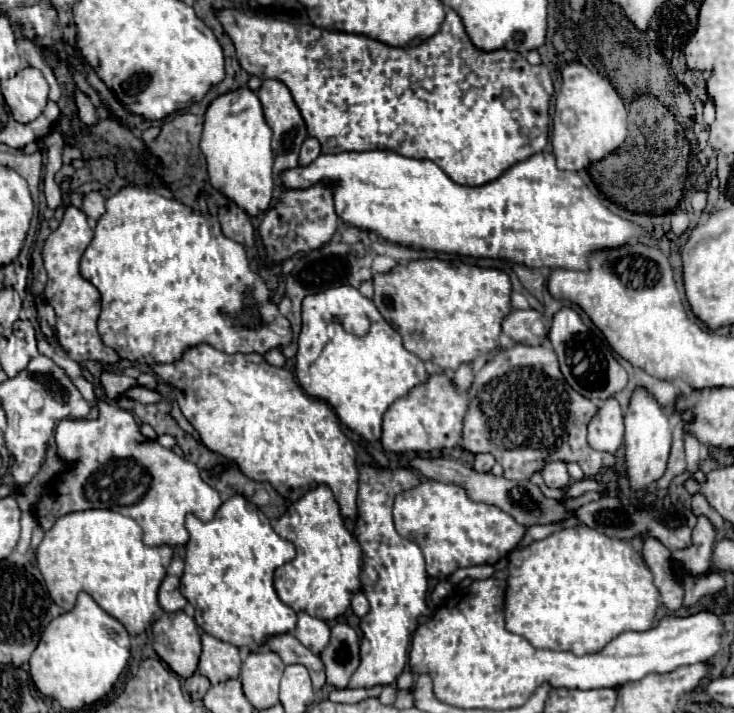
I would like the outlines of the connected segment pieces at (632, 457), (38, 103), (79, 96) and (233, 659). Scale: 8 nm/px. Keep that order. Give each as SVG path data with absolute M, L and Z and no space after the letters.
M638 386L630 398L630 408L624 418L626 424L626 470L632 488L646 488L652 482L656 482L664 470L666 470L666 460L670 454L670 442L672 442L672 430L668 416L664 408L658 404L658 400L642 386Z
M28 66L14 78L2 80L2 96L16 122L36 120L48 104L48 82L40 70Z
M76 88L76 104L78 104L78 112L80 112L80 120L84 124L94 124L96 122L96 106L92 104L90 96L84 94L82 90Z
M202 634L202 656L198 664L200 674L204 674L212 684L218 684L222 680L238 678L240 666L240 650L234 644L222 642L210 634Z

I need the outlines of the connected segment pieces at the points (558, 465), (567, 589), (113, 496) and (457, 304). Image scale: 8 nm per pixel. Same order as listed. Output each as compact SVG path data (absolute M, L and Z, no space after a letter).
M550 462L542 468L542 478L548 488L566 488L570 484L570 474L564 462Z
M574 526L574 528L564 528L560 532L550 534L544 540L538 540L534 544L530 544L524 550L514 550L510 554L510 564L508 564L508 590L510 594L506 594L506 628L514 634L526 636L526 640L530 640L530 644L534 644L536 648L546 648L546 650L566 650L572 652L576 656L584 656L584 654L594 654L600 652L610 640L614 640L618 634L622 632L642 632L642 630L650 630L654 620L656 620L656 610L658 610L658 598L660 592L654 586L654 576L648 570L648 566L644 564L644 558L624 540L610 540L608 536L602 536L600 532L594 532L592 528L586 526Z
M38 329L37 347L74 380L76 388L88 403L100 410L100 416L96 420L62 420L58 424L56 452L66 468L50 480L46 494L34 504L32 514L36 522L44 532L48 532L60 516L78 510L106 508L134 518L140 524L148 546L184 546L188 542L184 516L192 512L200 520L212 520L214 512L222 504L218 492L200 478L196 464L142 436L140 424L132 412L110 404L104 398L96 402L94 385L80 376L80 364L70 360L66 352L60 352L56 346L48 344Z
M438 258L414 260L386 274L374 274L372 300L384 320L400 332L404 348L424 362L438 364L442 370L456 370L460 364L486 356L492 348L484 348L484 342L498 340L502 332L528 346L540 346L548 338L548 324L544 324L542 334L536 328L544 318L540 312L532 308L512 310L510 278L494 268L452 264Z

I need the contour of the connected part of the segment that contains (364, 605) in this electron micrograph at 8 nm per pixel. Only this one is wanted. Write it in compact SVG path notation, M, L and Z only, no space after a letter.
M358 592L358 594L352 596L352 610L354 610L354 614L360 616L360 618L368 612L368 600L366 600L366 596L364 596L362 592Z

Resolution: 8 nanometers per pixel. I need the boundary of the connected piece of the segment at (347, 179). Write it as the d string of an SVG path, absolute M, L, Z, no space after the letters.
M372 150L372 152L340 152L340 154L334 154L334 156L318 156L310 166L302 168L294 168L290 172L284 172L282 176L282 182L288 186L288 188L310 188L312 184L316 182L332 182L332 180L338 180L338 186L334 186L334 202L336 202L336 214L338 218L342 218L344 222L348 224L354 224L356 228L360 230L370 230L370 232L376 232L378 236L384 236L386 240L394 242L394 244L400 244L400 246L410 246L410 248L416 248L416 250L434 250L434 252L450 252L450 254L464 254L464 256L474 256L474 258L504 258L504 260L512 260L512 262L518 262L518 264L524 264L524 266L530 266L530 268L542 268L542 266L548 266L548 268L566 268L566 270L588 270L588 260L592 254L596 252L602 252L602 250L616 250L616 248L622 248L624 244L630 244L630 242L636 242L644 236L648 236L646 230L642 230L638 224L630 222L630 220L624 220L622 216L610 212L598 196L594 196L588 186L584 184L584 180L576 174L576 172L564 172L564 170L558 170L556 166L556 158L550 154L550 152L540 152L540 154L534 154L530 156L528 160L524 162L518 162L514 164L514 168L508 168L498 180L492 180L484 186L460 186L456 184L454 180L450 180L434 162L430 160L410 160L406 156L400 156L396 152L382 152L382 150Z

